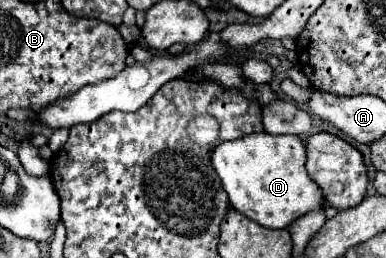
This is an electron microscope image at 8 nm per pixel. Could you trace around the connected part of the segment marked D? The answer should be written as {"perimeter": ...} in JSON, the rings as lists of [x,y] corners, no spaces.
{"perimeter":[[[255,133],[235,141],[225,141],[213,149],[213,167],[221,177],[231,207],[267,229],[287,229],[295,219],[321,209],[325,195],[307,175],[305,145],[297,135]]]}

